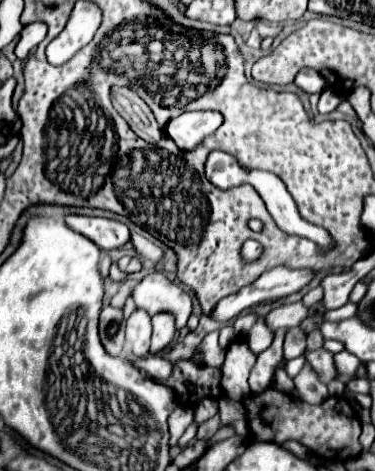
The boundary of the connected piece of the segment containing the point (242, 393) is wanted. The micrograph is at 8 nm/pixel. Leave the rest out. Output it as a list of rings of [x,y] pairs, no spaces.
[[[235,337],[231,345],[227,347],[227,357],[223,363],[223,377],[221,377],[221,389],[227,393],[227,397],[235,401],[243,401],[251,389],[249,389],[249,373],[257,361],[257,355],[249,349],[249,343],[245,337]]]

